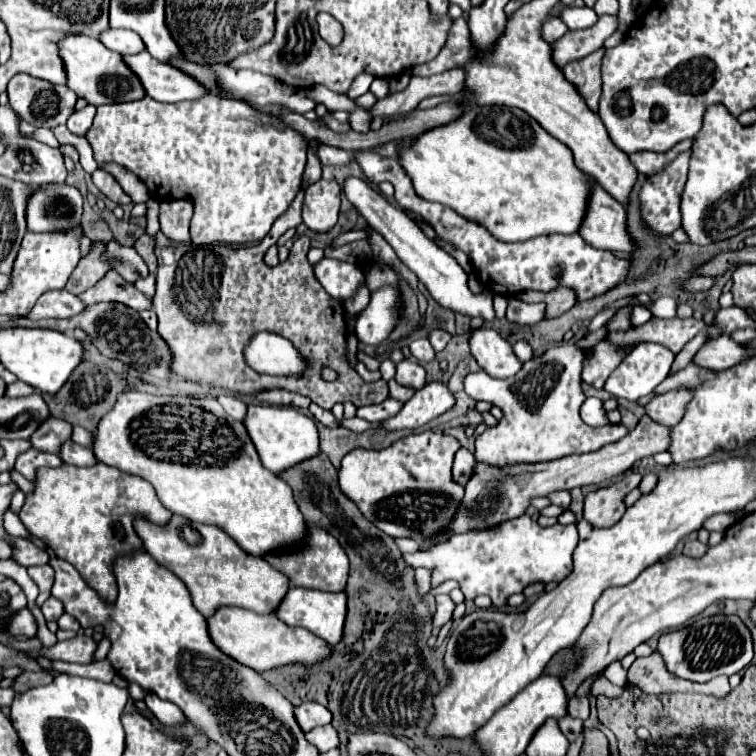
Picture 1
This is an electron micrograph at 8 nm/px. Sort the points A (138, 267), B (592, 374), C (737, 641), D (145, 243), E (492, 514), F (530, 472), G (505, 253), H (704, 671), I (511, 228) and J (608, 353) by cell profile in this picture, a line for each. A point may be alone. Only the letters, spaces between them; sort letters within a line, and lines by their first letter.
A
B J
C H
D
E F
G
I

